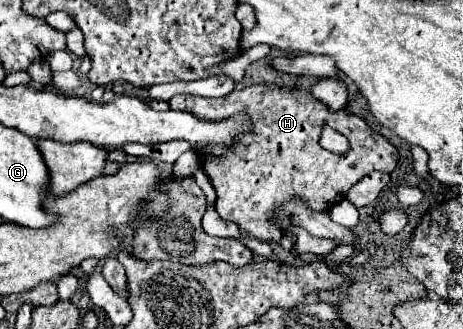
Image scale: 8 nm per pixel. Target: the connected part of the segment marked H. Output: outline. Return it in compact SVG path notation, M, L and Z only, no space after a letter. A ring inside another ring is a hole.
M252 85L244 87L240 91L232 91L226 97L220 99L204 99L204 97L194 97L194 95L176 95L170 101L170 109L174 111L188 111L194 117L200 117L202 121L224 121L228 117L234 117L236 113L246 113L246 117L252 121L250 133L240 135L230 147L226 145L214 145L208 147L208 155L212 155L214 161L202 159L202 169L208 175L210 183L216 189L216 211L220 213L222 219L234 221L242 231L248 235L262 239L262 241L280 241L280 229L276 223L270 219L274 217L274 209L294 195L304 197L314 211L328 211L332 205L342 201L348 193L348 189L358 183L362 177L366 177L372 171L382 171L382 173L392 173L396 169L396 163L400 159L398 149L388 143L382 135L374 133L366 121L358 115L348 113L346 109L342 111L330 111L322 101L314 99L308 91L300 89L290 89L290 87L278 87L278 85ZM322 123L330 125L338 133L342 133L350 141L350 151L346 155L334 155L332 151L326 151L320 147L320 129Z

